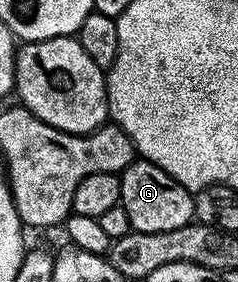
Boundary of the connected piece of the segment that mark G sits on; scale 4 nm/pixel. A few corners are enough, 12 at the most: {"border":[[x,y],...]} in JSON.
{"border":[[151,161],[120,174],[135,233],[194,221],[194,198]]}

